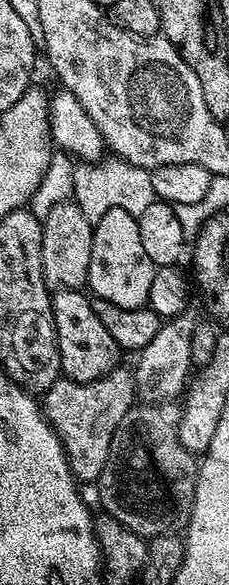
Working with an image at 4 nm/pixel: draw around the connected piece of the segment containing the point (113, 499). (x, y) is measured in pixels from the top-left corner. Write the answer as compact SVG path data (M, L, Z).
M174 402L135 403L133 408L126 411L124 418L120 418L120 426L116 426L116 434L112 434L108 462L96 481L98 496L106 507L103 508L105 515L116 518L128 526L128 530L147 538L178 534L190 525L200 464L195 453L189 452L182 445L178 433L181 417L181 407Z

